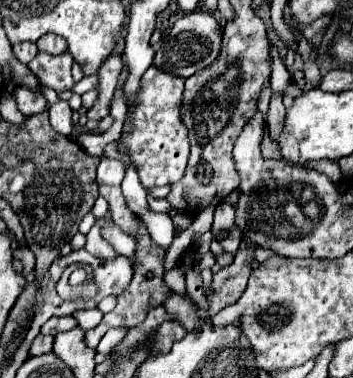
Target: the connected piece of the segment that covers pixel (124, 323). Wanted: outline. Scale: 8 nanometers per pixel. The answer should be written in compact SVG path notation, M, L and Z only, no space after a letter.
M137 217L137 219L139 219L139 229L135 231L137 247L135 247L135 261L133 261L133 279L131 279L129 287L117 297L115 309L103 317L103 321L97 325L97 329L89 329L89 331L85 333L85 341L87 341L87 345L93 347L93 349L97 347L97 343L101 341L101 337L103 337L111 327L135 327L135 325L139 325L139 323L147 317L149 309L163 305L165 299L173 293L173 291L165 285L165 281L163 281L163 275L165 275L165 249L159 247L159 245L151 239L151 235L149 235L149 231L147 231L147 225L143 223L143 219L141 219L141 217Z

